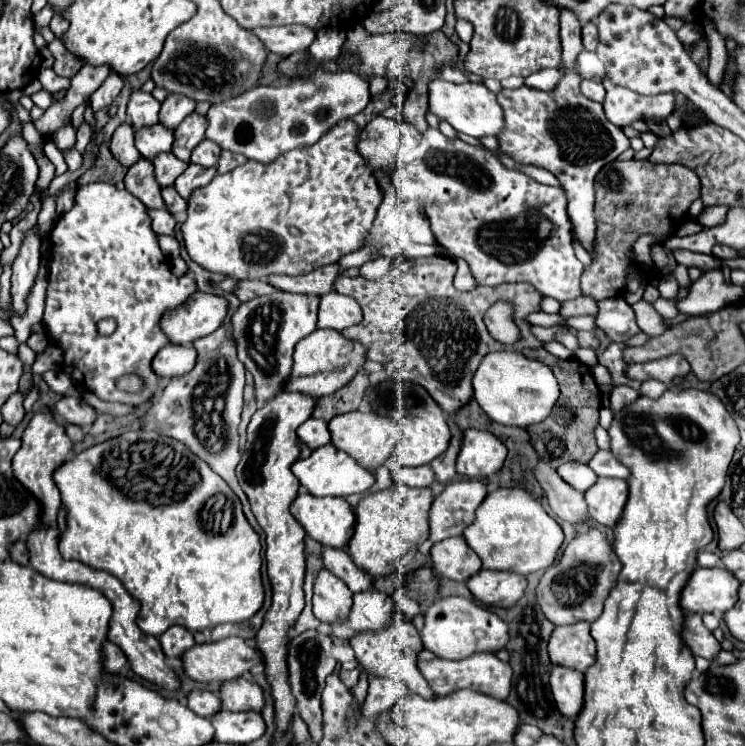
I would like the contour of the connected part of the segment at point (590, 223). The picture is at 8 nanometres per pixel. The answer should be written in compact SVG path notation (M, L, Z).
M560 8L560 36L562 36L562 66L566 70L562 82L552 92L532 90L522 86L518 90L502 90L498 102L504 108L506 128L498 134L500 150L508 152L516 162L534 164L550 170L568 194L568 216L576 226L578 240L586 250L592 250L596 218L594 218L594 176L598 170L616 160L628 146L626 134L606 120L604 108L598 102L588 100L580 92L580 76L574 72L574 62L582 50L578 16Z

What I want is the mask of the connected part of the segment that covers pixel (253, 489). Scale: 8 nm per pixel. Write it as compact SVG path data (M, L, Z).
M282 390L278 396L274 396L264 408L256 410L248 424L248 438L242 450L240 464L236 468L238 482L246 496L250 498L252 512L260 524L260 528L266 532L266 560L268 560L268 576L272 580L274 598L272 608L268 610L264 618L264 626L256 634L256 646L264 656L264 666L268 680L272 684L272 694L276 700L276 726L278 730L286 730L292 714L294 714L294 698L290 694L288 684L288 672L286 672L286 634L300 616L304 608L304 568L306 568L306 556L304 556L304 528L294 520L290 512L290 504L298 496L298 478L292 474L290 466L300 458L302 454L302 442L296 438L298 426L312 416L316 410L318 400L312 396L302 396L300 392L286 392Z

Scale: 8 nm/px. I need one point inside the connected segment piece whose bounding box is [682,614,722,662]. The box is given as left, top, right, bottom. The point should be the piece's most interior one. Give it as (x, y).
(701, 641)

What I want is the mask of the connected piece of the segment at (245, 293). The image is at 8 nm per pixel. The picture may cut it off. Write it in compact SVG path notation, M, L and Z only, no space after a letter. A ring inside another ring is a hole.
M242 280L238 284L238 290L236 290L236 296L246 302L246 300L252 300L256 296L264 296L264 294L270 294L270 292L278 292L278 288L274 288L272 284L266 284L266 280Z

